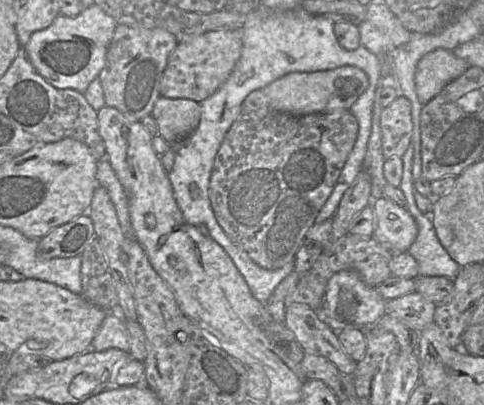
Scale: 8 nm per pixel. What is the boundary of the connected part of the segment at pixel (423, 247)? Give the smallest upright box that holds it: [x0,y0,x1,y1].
[399,143,462,280]

